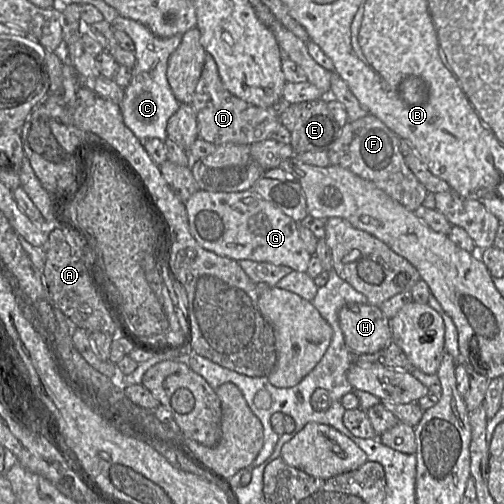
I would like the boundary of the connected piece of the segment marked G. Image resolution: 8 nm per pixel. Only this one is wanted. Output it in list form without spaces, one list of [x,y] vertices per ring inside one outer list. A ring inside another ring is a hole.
[[[198,190],[184,204],[190,233],[204,249],[237,262],[267,262],[288,266],[294,271],[307,271],[312,255],[300,238],[299,224],[256,192]]]

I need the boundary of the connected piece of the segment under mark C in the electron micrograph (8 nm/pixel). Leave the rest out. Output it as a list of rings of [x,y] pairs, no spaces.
[[[117,15],[112,26],[124,31],[134,43],[135,65],[132,78],[124,89],[124,97],[120,103],[124,124],[142,141],[157,138],[167,139],[166,126],[168,119],[178,110],[180,103],[175,98],[166,77],[168,59],[181,43],[181,34],[168,38],[155,36],[145,25]]]

